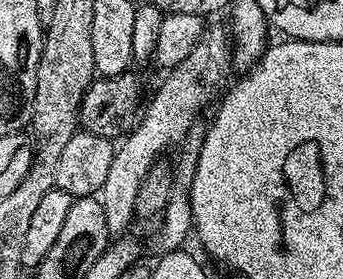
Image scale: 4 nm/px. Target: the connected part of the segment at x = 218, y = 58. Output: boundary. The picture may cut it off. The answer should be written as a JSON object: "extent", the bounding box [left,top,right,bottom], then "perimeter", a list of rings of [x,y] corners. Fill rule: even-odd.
{"extent":[99,28,231,234],"perimeter":[[[210,28],[183,63],[164,74],[165,82],[154,91],[150,101],[148,98],[139,120],[120,142],[122,145],[116,146],[111,159],[111,171],[107,171],[107,183],[103,183],[101,188],[99,200],[103,215],[107,215],[110,234],[124,234],[128,230],[125,228],[131,223],[134,224],[135,195],[139,195],[139,183],[143,183],[143,175],[147,175],[147,171],[156,161],[162,160],[164,153],[161,152],[164,149],[169,149],[172,145],[173,148],[180,146],[191,127],[198,124],[197,116],[204,111],[205,104],[213,96],[218,96],[217,88],[226,84],[225,76],[228,75],[229,69],[231,70],[230,34]]]}

